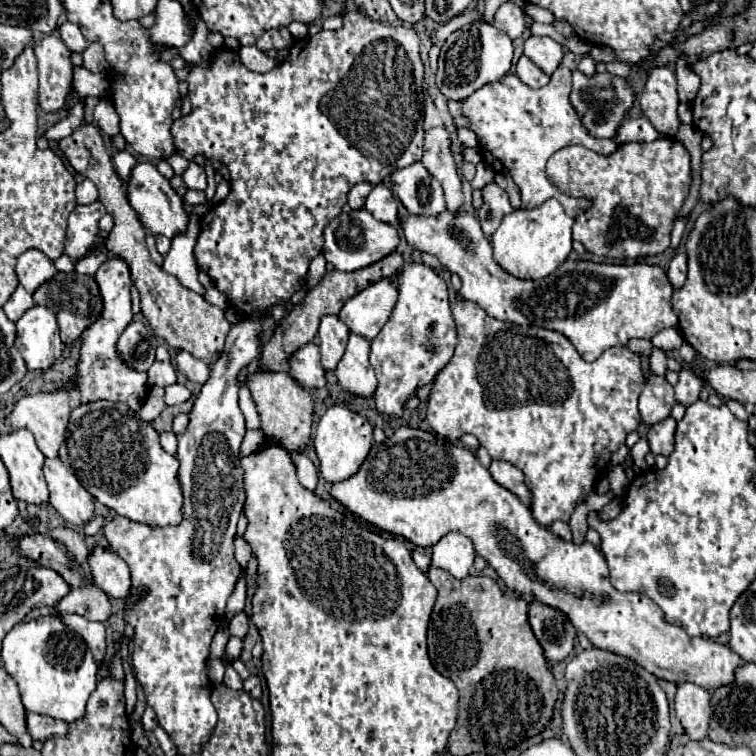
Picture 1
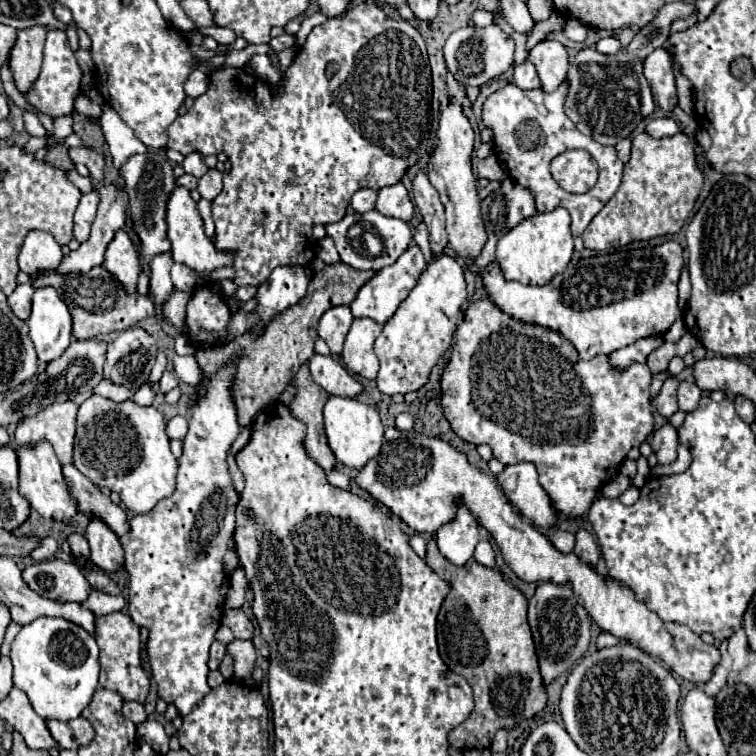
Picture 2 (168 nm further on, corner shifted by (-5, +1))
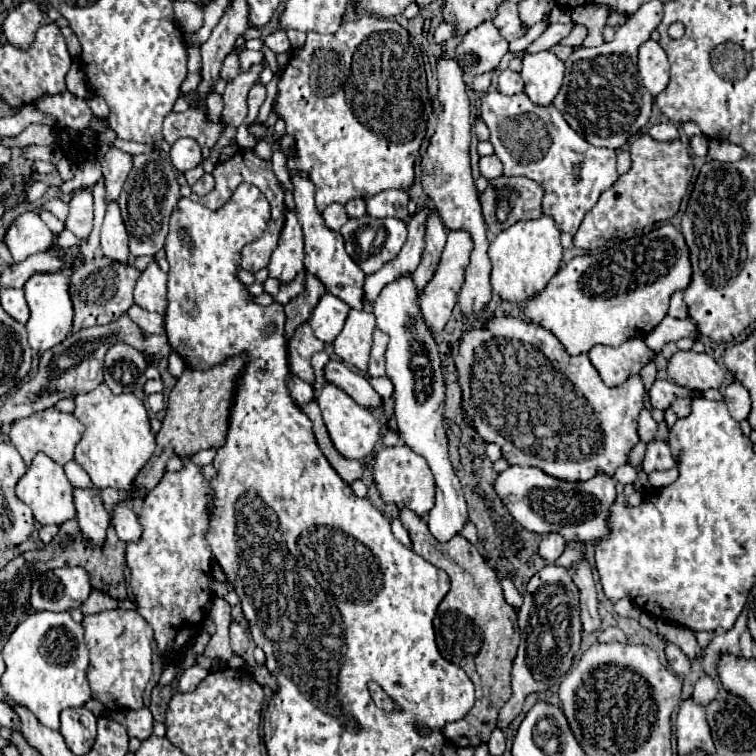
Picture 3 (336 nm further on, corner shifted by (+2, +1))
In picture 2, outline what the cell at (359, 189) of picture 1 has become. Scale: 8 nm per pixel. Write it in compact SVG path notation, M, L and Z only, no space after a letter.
M364 187L364 189L356 191L356 195L352 197L352 203L350 203L350 205L354 207L356 213L366 213L366 211L374 209L374 205L376 205L376 195L378 195L378 191Z

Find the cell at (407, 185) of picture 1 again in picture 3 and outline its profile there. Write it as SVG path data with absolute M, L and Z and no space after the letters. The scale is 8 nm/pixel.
M433 213L429 217L429 223L427 223L427 245L425 245L421 263L413 271L413 281L415 281L419 291L423 291L425 285L435 275L439 259L441 259L441 253L443 253L443 247L445 247L445 241L447 241L447 229L443 227L439 215Z

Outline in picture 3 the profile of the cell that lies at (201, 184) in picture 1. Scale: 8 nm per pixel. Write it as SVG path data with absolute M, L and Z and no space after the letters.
M183 137L171 145L171 163L181 171L189 171L201 163L201 147L195 139Z

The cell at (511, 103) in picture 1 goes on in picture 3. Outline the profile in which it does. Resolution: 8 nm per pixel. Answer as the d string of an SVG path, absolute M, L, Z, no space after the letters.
M491 91L483 95L481 119L491 131L489 141L505 167L505 175L529 177L545 189L543 213L555 219L559 231L575 235L585 213L595 207L599 195L619 177L613 149L593 147L567 125L553 105L537 107L525 93L507 97L499 91Z

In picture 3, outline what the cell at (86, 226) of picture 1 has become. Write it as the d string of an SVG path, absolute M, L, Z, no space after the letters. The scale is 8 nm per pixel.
M83 191L75 197L71 197L69 203L69 217L65 221L65 227L73 231L77 237L89 237L93 229L93 195L91 191Z

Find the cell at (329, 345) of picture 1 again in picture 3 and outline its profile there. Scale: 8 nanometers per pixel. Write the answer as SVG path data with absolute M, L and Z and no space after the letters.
M325 293L319 299L317 307L313 309L309 317L309 325L313 327L317 339L321 339L323 343L333 343L333 339L341 333L341 327L345 325L347 313L349 313L349 305L345 301L341 301L331 293Z

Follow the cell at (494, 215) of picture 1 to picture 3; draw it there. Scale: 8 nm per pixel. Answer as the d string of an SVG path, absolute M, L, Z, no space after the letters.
M501 175L497 179L491 179L485 193L479 195L479 201L483 207L483 219L485 219L487 231L491 231L493 235L497 235L503 229L509 229L521 219L539 219L543 215L543 209L541 209L543 187L527 177Z

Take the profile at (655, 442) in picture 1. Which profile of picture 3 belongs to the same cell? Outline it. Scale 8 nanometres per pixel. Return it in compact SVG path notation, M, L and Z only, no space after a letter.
M653 441L647 445L647 453L643 459L643 471L649 475L653 471L665 471L675 465L675 459L671 455L671 449L665 441Z

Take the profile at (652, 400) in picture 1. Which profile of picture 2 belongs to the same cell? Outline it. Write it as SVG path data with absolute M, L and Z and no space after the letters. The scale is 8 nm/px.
M668 377L668 379L664 381L664 385L662 385L660 393L652 399L654 409L656 409L662 417L666 417L666 419L670 419L670 417L678 411L678 403L676 403L676 389L678 389L678 379Z

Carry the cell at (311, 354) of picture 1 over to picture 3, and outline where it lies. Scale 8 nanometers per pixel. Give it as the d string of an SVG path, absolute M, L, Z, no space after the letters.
M329 361L325 367L325 375L327 375L329 383L341 387L359 405L363 405L367 409L375 409L375 407L383 405L381 395L371 387L371 383L361 373L349 369L345 363Z

